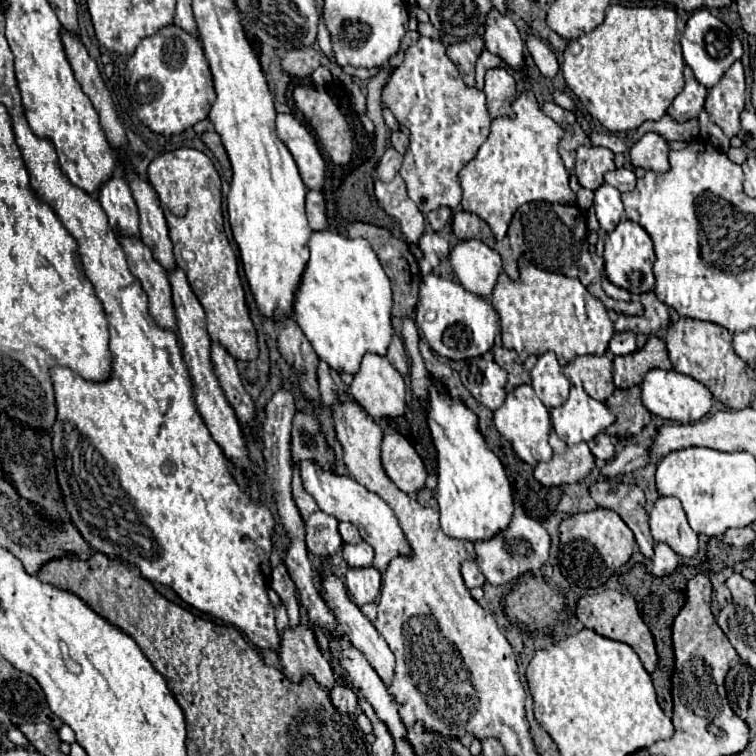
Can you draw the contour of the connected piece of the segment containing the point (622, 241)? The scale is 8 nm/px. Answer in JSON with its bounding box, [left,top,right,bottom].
[605,221,655,293]

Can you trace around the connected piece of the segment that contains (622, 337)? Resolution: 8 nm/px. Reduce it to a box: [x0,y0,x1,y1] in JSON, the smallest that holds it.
[609,331,637,355]

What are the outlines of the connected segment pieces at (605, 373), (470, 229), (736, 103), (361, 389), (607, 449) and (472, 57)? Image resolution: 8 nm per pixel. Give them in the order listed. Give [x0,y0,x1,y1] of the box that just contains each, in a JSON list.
[[573,355,613,401],[453,211,495,245],[705,61,745,137],[349,353,405,417],[587,433,615,461],[447,37,483,87]]

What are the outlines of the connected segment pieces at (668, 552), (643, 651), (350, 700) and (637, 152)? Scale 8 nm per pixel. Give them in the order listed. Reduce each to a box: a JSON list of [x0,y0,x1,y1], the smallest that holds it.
[[651,543,679,577],[577,591,657,673],[331,677,357,715],[629,133,669,173]]

